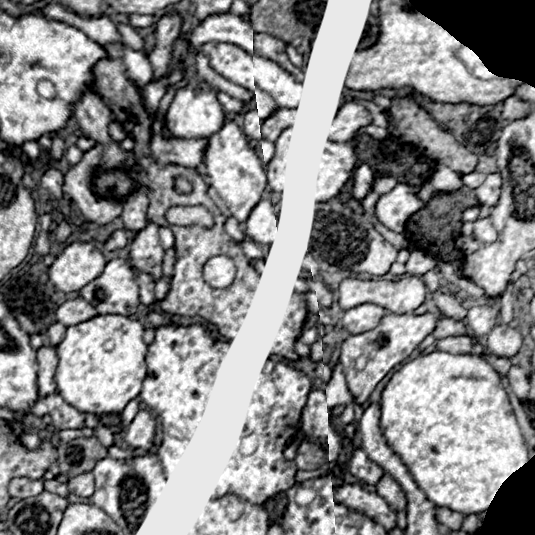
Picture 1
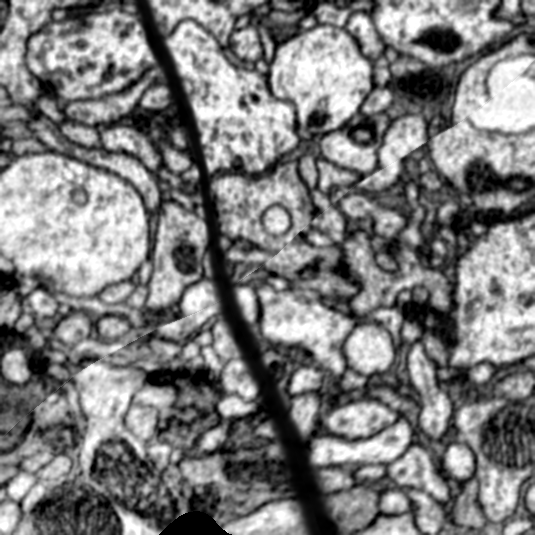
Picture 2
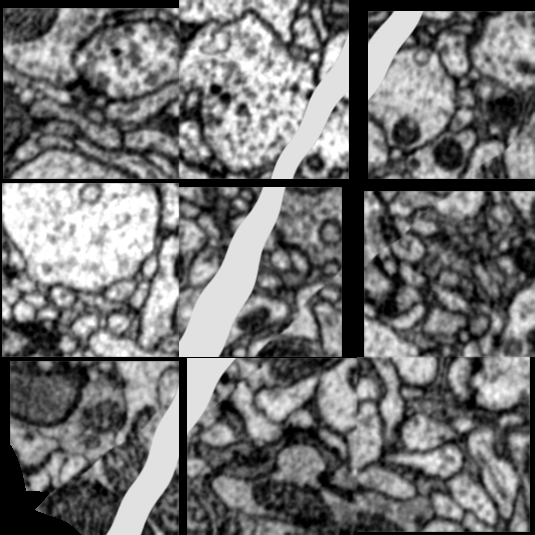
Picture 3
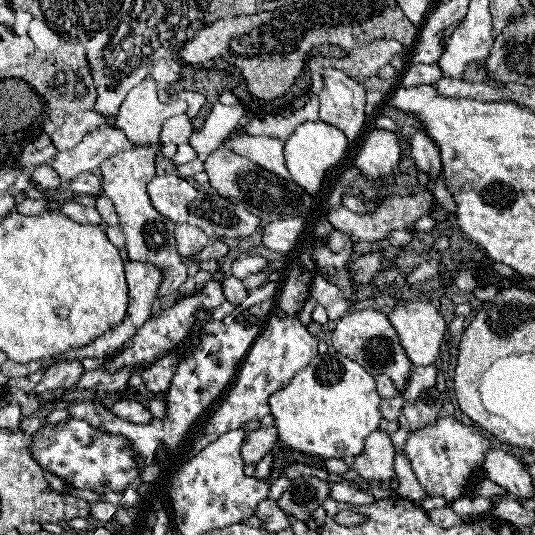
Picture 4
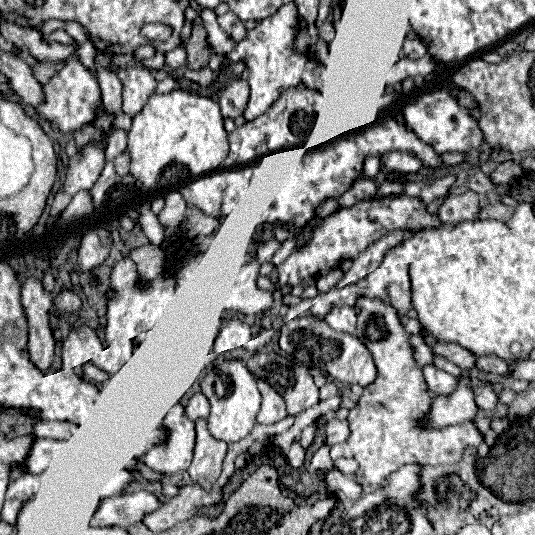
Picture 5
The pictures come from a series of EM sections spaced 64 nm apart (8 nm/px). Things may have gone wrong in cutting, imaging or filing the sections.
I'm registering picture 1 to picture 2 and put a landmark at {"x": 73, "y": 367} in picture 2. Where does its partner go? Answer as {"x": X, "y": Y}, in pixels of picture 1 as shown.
{"x": 529, "y": 308}

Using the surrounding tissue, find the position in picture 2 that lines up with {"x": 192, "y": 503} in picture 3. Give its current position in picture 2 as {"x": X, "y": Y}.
{"x": 162, "y": 490}

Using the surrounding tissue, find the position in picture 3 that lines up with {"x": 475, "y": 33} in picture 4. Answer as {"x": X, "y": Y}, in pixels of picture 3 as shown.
{"x": 503, "y": 481}

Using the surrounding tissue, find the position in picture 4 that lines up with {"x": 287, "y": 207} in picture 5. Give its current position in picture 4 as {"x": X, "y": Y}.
{"x": 238, "y": 337}

